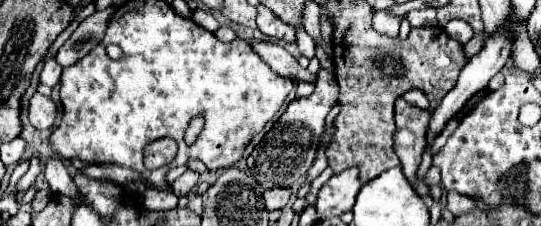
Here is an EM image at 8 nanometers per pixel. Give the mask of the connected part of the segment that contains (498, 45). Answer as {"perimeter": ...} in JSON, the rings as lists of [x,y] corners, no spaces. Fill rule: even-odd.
{"perimeter":[[[498,32],[498,36],[490,36],[490,38],[486,38],[484,48],[480,50],[480,54],[476,54],[474,58],[468,60],[468,64],[462,68],[462,72],[460,72],[460,76],[458,76],[456,86],[454,86],[454,88],[442,98],[442,102],[434,108],[434,112],[432,112],[432,120],[428,122],[428,146],[430,146],[430,144],[434,142],[434,138],[444,130],[444,126],[448,124],[448,120],[452,120],[452,118],[464,108],[464,104],[466,104],[476,92],[484,90],[484,88],[488,86],[490,78],[496,76],[496,74],[502,70],[502,66],[508,62],[510,48],[512,48],[512,38],[510,38],[508,34],[504,34],[504,32]]]}

